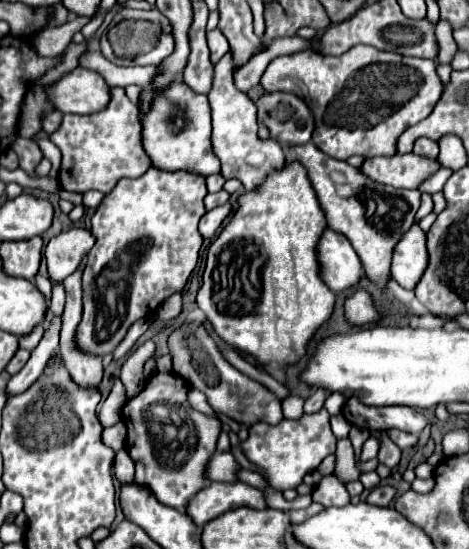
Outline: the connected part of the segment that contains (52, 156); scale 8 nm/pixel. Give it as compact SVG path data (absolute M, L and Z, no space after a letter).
M39 138L36 140L36 143L43 151L44 157L48 158L52 163L52 168L48 176L51 178L57 178L62 158L60 150L49 139Z

